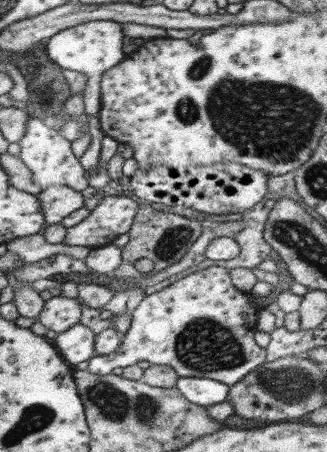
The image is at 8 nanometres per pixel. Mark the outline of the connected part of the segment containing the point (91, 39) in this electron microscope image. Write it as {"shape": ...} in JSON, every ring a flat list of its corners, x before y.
{"shape":[[88,21,52,36,47,54,61,68,79,71,88,76,84,103,88,115,100,115,102,110,102,79,106,71,119,65,126,57,124,27,118,21]]}

